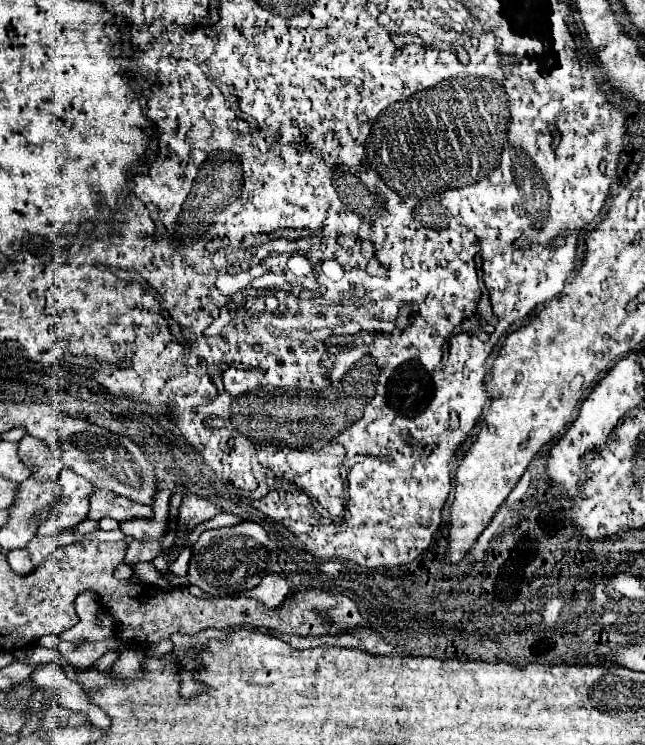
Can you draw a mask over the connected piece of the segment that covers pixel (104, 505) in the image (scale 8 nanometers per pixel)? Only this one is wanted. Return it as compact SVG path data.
M96 488L90 494L90 518L92 520L102 520L106 516L110 516L118 522L130 520L130 518L150 518L152 508L144 506L144 504L138 504L134 500L128 500L120 494Z

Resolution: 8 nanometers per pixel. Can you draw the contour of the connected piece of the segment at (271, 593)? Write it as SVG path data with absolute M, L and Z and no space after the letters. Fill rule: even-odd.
M269 574L256 588L246 591L245 595L259 600L268 608L276 608L282 604L288 595L288 582L284 575Z

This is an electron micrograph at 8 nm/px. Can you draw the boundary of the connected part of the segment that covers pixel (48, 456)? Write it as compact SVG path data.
M24 436L18 442L18 456L32 470L34 478L58 480L58 472L62 470L58 452L50 452L50 448L46 448L40 440L34 440L32 436Z

